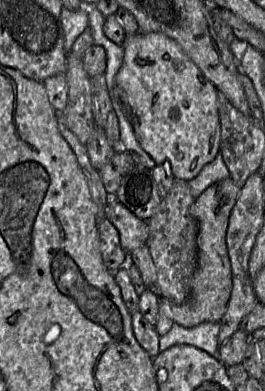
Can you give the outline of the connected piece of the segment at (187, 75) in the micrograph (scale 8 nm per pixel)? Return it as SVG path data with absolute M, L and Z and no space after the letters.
M163 33L126 36L122 48L124 58L113 91L135 138L154 162L168 167L176 179L194 179L220 153L216 87L181 47Z

